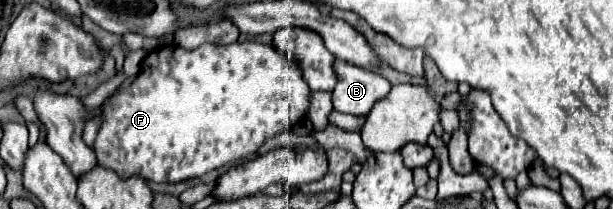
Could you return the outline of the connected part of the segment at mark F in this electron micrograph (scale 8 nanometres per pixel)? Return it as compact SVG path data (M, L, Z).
M234 42L228 46L202 44L196 50L164 46L146 54L138 76L130 86L116 90L100 106L100 128L92 144L98 164L114 170L120 178L140 176L144 180L184 182L200 178L234 160L254 154L270 136L290 130L308 112L306 82L300 68L282 52L258 42Z

